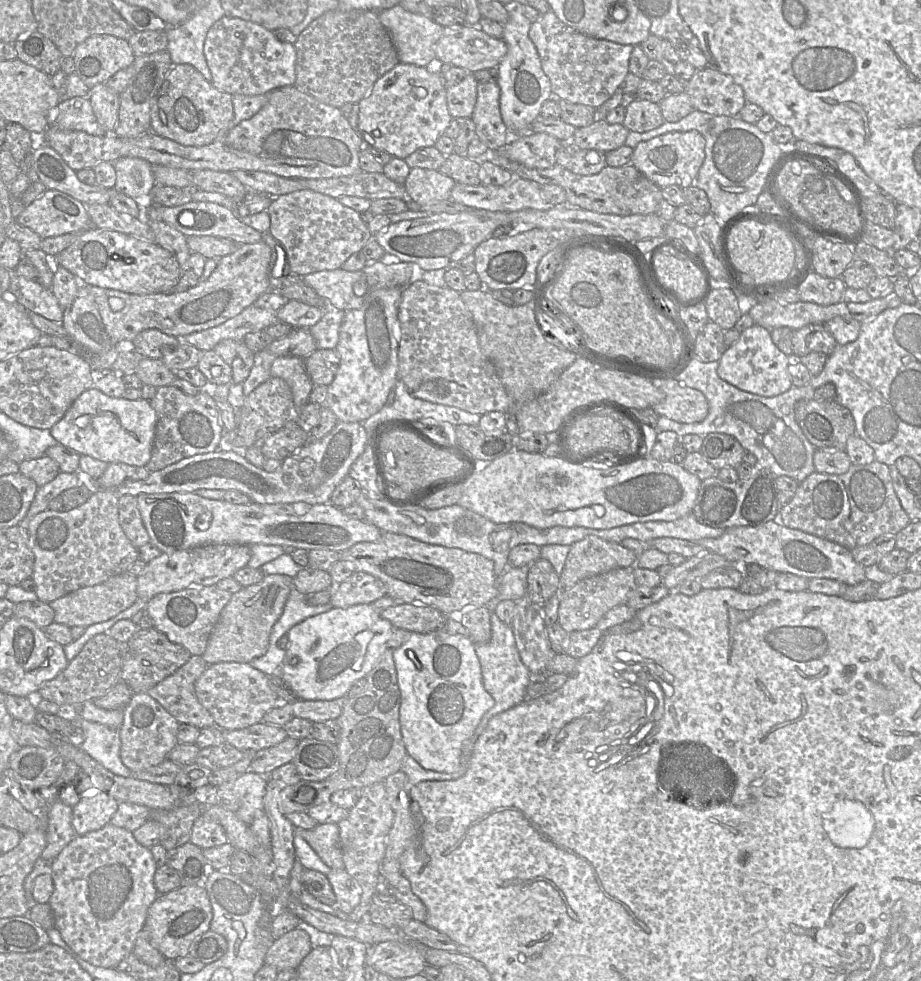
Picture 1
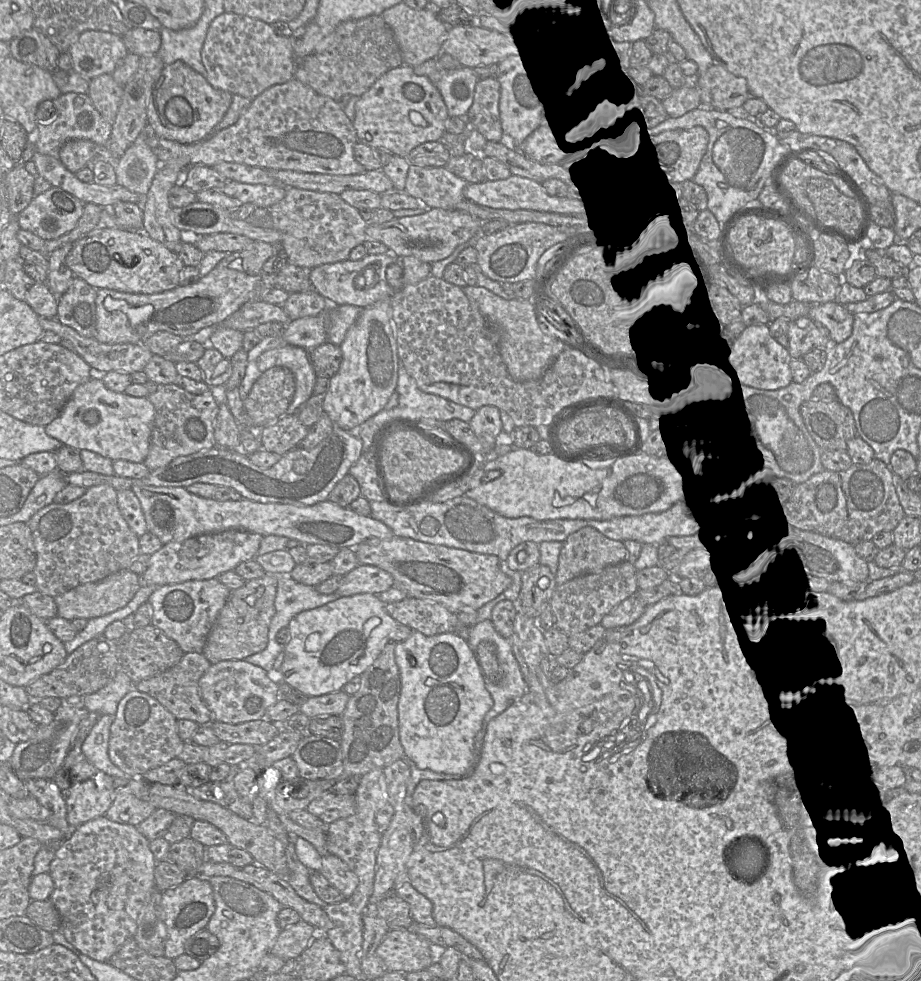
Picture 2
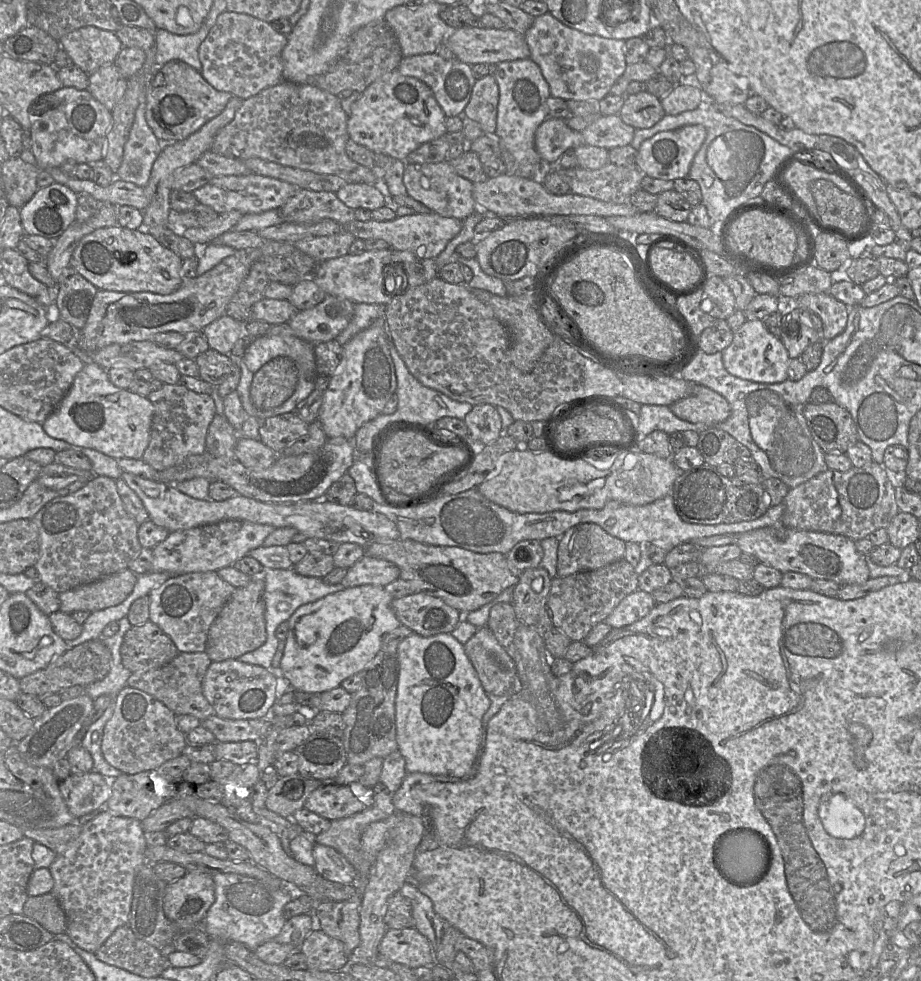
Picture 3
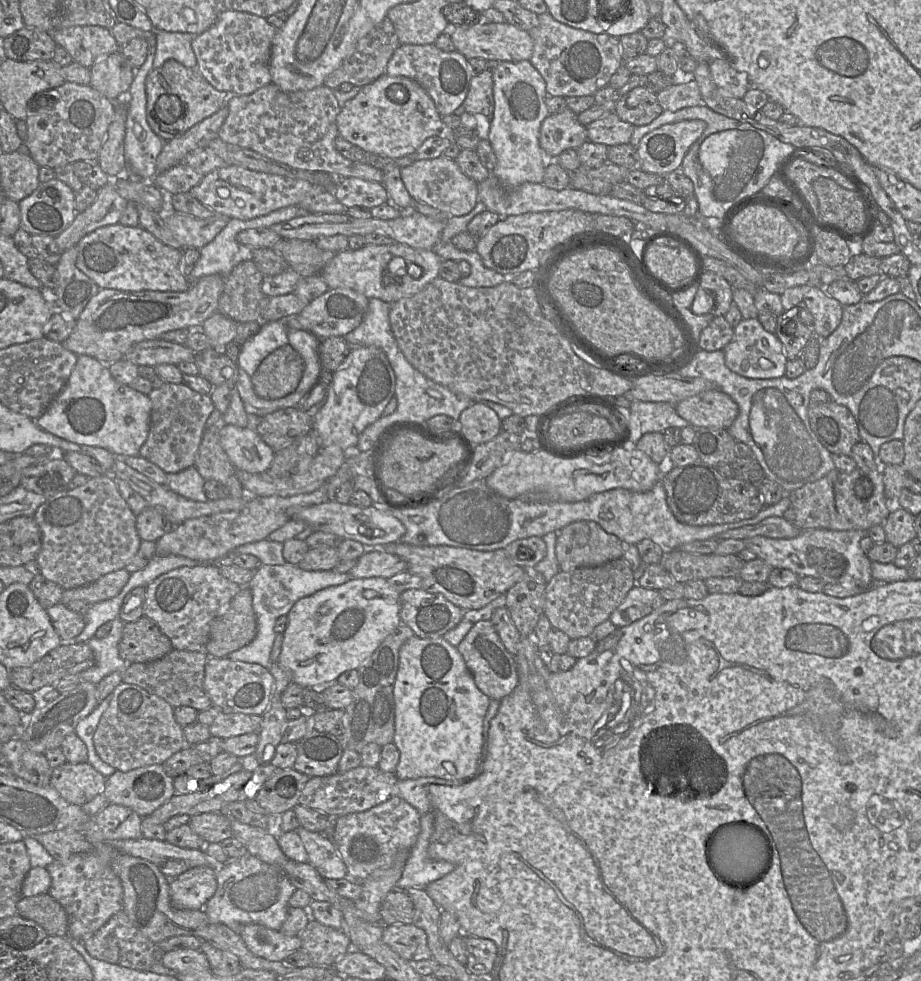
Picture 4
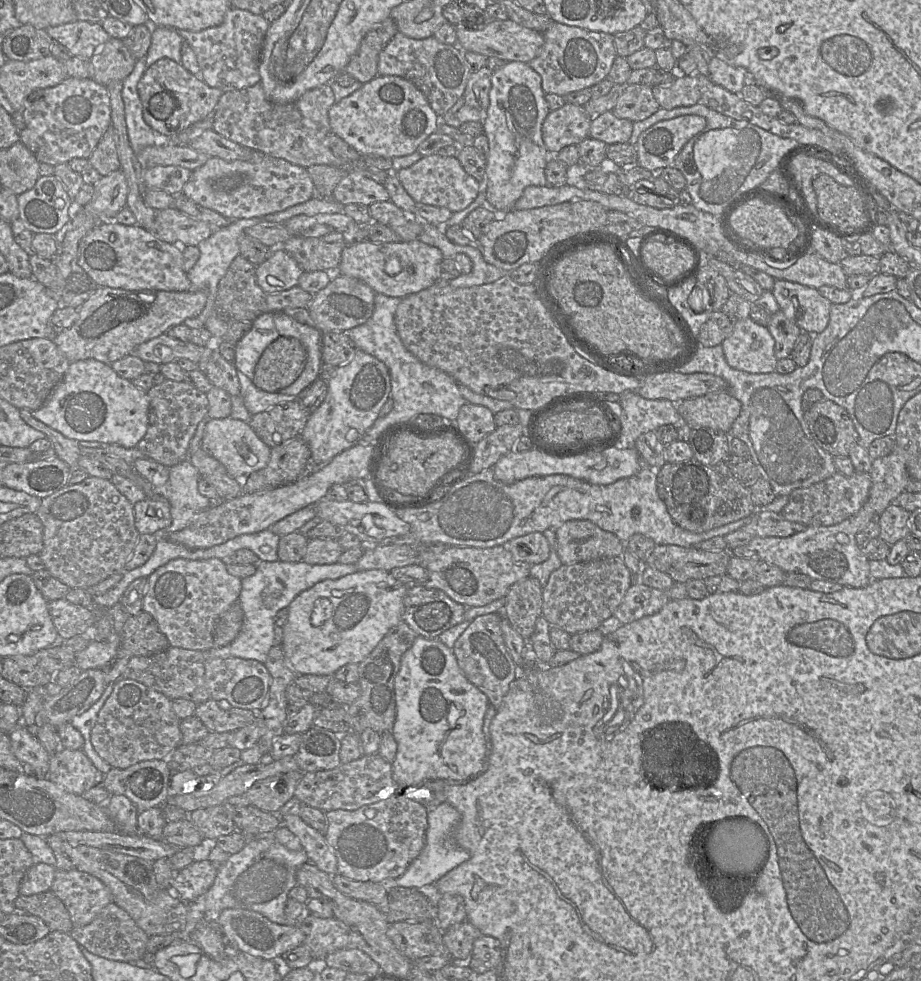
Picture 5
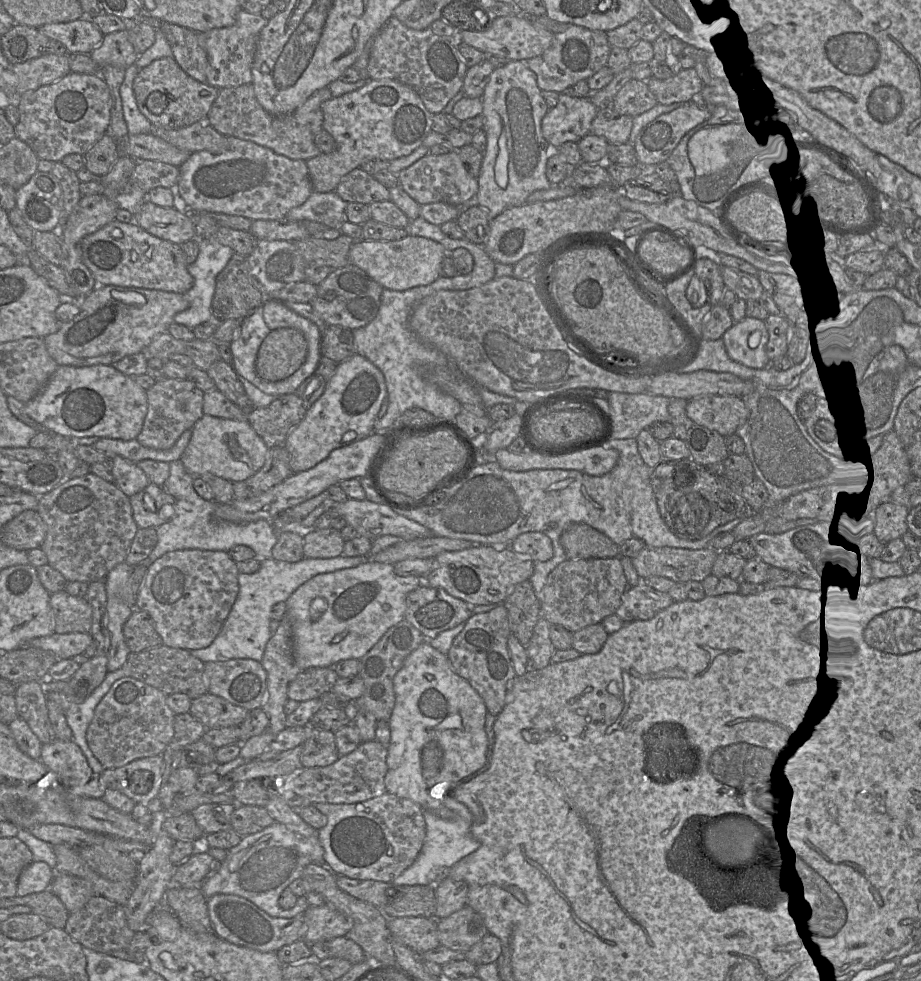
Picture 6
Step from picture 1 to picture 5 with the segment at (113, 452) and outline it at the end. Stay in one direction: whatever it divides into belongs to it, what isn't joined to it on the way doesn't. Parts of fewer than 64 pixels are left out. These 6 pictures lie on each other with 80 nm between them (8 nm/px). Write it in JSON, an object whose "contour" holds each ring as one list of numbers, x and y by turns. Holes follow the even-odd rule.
{"contour":[[95,359,71,362,63,380,39,409,31,411,38,421,77,441,96,441,125,448,137,447,145,436,149,420,149,396,130,380,120,377,110,366]]}

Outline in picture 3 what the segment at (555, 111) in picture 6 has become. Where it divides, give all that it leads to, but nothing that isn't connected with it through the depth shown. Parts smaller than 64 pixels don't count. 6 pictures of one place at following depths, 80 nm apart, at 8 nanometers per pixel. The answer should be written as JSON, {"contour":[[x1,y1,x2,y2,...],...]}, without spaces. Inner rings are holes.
{"contour":[[547,117,536,129,534,146,545,166,556,166,568,149,585,144,581,132,571,129,566,119]]}

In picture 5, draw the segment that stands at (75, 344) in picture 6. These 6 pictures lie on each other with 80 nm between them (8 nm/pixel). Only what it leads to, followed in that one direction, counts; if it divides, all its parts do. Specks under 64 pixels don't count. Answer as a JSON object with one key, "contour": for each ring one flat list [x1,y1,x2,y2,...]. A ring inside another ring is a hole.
{"contour":[[98,287,98,289,79,308,79,318,76,322,69,329,55,335,52,340,70,362,95,359,106,364,111,364,127,355,132,354,140,344,166,333,170,328,176,325,183,324,188,318,197,317,204,309,206,301,207,295,202,291,124,290,110,287]]}

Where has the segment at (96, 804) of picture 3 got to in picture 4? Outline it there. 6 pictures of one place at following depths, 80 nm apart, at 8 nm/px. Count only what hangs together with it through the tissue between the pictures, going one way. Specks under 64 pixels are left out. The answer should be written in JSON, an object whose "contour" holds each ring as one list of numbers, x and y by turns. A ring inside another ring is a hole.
{"contour":[[66,762,52,770,50,785,67,802,83,806,95,796,104,793,106,777,89,762]]}

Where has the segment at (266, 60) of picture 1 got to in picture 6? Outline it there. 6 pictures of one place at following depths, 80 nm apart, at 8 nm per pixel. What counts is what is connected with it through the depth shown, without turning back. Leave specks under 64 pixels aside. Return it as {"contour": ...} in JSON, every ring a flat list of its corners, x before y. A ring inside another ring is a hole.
{"contour":[[241,9,232,26,198,33,198,42,206,51,208,59,206,84,223,89,252,83,252,65,258,39,267,22,268,20,261,14,253,14]]}

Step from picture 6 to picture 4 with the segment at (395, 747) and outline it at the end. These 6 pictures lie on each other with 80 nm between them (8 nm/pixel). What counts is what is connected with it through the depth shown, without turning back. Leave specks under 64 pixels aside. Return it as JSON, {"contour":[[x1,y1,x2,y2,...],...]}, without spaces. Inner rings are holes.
{"contour":[[443,637,409,638,399,650,399,667,394,683,394,744,400,758,395,775,398,780,439,777,452,781,468,781,482,769,488,746,483,721,490,698,475,684,462,655]]}

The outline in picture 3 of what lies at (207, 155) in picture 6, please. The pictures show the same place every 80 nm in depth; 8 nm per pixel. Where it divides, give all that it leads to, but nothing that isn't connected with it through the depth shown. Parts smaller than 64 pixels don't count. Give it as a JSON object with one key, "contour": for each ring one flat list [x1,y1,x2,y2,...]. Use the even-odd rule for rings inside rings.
{"contour":[[248,173,240,176,215,176,207,184,192,193,199,203,211,207,218,214,237,210,245,215,259,214,271,209,278,209,300,190,299,186,283,180]]}

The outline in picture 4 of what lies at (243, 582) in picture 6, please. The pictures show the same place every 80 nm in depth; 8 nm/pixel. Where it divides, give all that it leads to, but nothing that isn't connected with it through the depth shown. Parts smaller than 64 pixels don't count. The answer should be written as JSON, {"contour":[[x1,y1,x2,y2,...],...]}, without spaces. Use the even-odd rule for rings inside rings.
{"contour":[[262,564,248,584,252,593,252,605,257,620,257,635,248,645,230,653,227,658,247,663,256,663,269,670,271,651,275,640,274,627,276,620,288,615,292,606,301,598,310,596,330,586,341,585,351,579,350,573,338,573,332,570,307,571,298,565]]}

